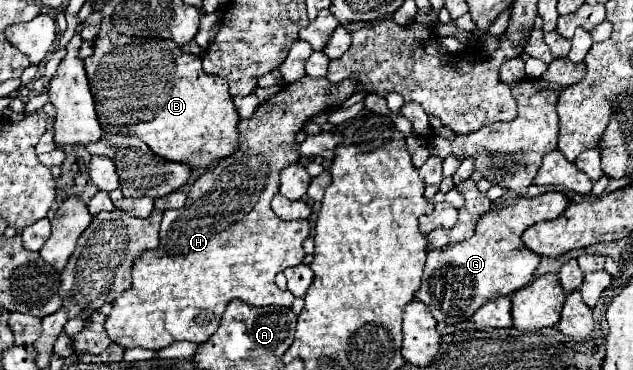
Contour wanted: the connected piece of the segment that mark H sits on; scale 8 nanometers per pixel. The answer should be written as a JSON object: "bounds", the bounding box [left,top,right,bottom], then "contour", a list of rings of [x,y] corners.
{"bounds":[105,77,359,351],"contour":[[[327,77],[287,83],[277,95],[263,101],[249,119],[239,121],[239,141],[241,149],[227,159],[217,161],[213,169],[207,169],[191,187],[189,199],[183,209],[171,209],[163,213],[161,221],[161,243],[155,251],[143,251],[131,269],[131,289],[125,289],[115,301],[113,309],[105,319],[105,331],[113,343],[131,349],[143,347],[159,351],[175,341],[205,343],[213,331],[219,327],[221,315],[229,301],[241,299],[253,307],[291,307],[293,293],[281,291],[275,285],[275,275],[287,267],[303,263],[305,251],[303,241],[309,237],[309,221],[283,221],[271,209],[273,195],[279,193],[279,173],[291,163],[299,161],[295,133],[315,117],[317,113],[327,113],[337,109],[347,97],[359,89],[359,77],[349,77],[341,83],[329,83]]]}

